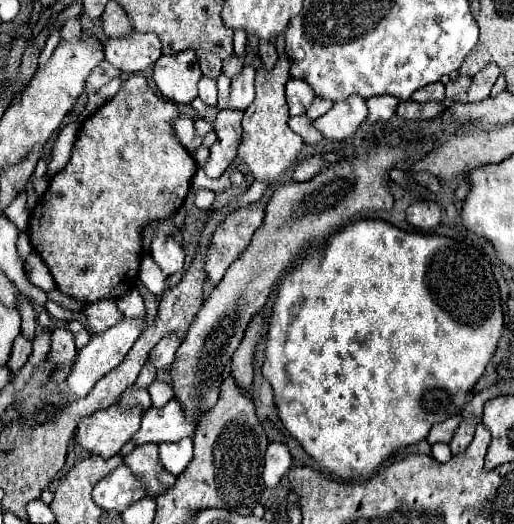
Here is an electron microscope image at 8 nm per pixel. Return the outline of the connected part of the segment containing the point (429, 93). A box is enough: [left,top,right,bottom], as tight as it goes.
[411,81,445,103]

